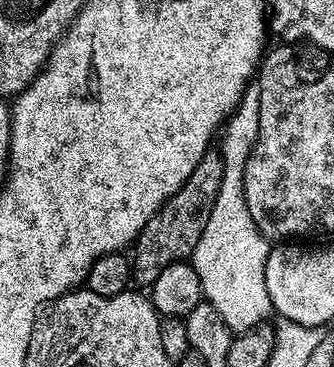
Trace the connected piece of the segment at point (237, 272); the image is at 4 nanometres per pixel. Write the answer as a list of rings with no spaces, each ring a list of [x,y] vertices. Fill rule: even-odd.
[[[256,84],[246,86],[239,104],[223,127],[224,134],[225,139],[219,147],[225,161],[223,180],[211,208],[210,220],[199,237],[191,261],[195,272],[199,272],[204,301],[214,306],[215,312],[233,332],[242,332],[264,323],[268,314],[274,313],[265,279],[271,246],[255,228],[255,220],[251,220],[251,212],[247,212],[245,199],[245,161],[259,136],[259,88]]]

